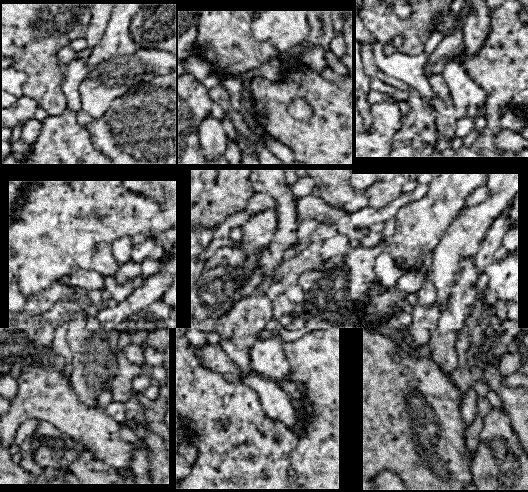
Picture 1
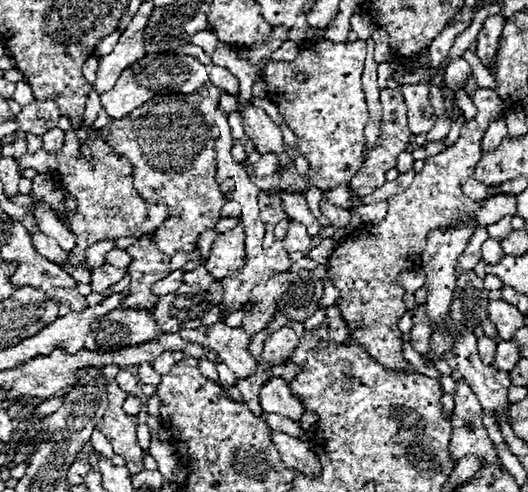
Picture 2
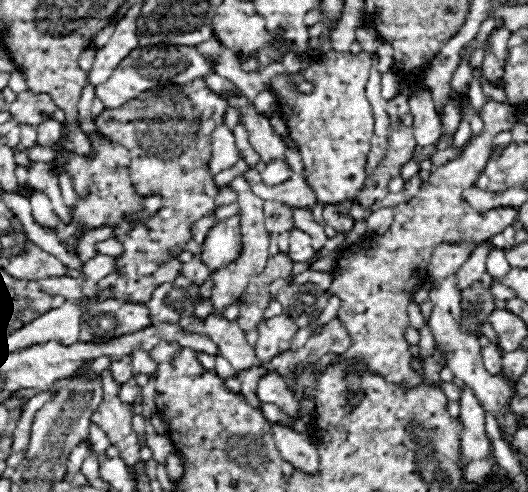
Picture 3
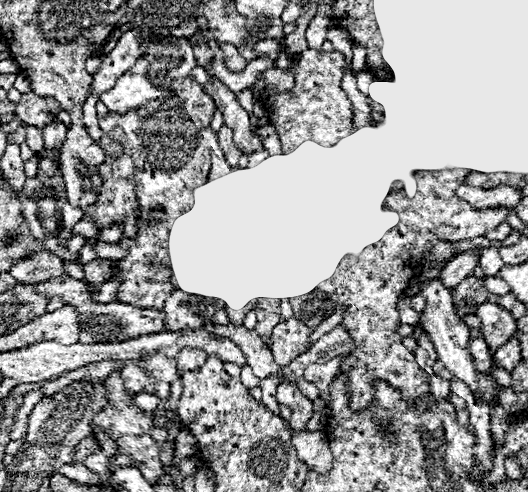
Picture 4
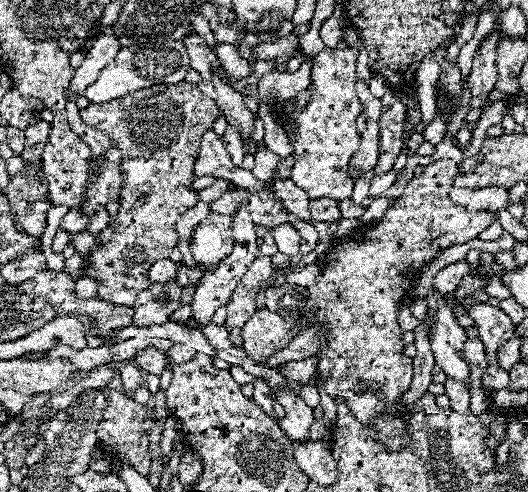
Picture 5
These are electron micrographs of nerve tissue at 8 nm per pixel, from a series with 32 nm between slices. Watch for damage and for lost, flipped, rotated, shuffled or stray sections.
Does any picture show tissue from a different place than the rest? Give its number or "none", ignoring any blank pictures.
none

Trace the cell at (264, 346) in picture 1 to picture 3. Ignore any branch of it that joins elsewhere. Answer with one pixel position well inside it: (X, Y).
(272, 389)

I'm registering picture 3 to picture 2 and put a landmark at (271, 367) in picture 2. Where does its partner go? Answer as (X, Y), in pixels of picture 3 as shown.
(266, 357)

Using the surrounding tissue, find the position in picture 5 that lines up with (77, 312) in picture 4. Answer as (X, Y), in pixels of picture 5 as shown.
(63, 309)

